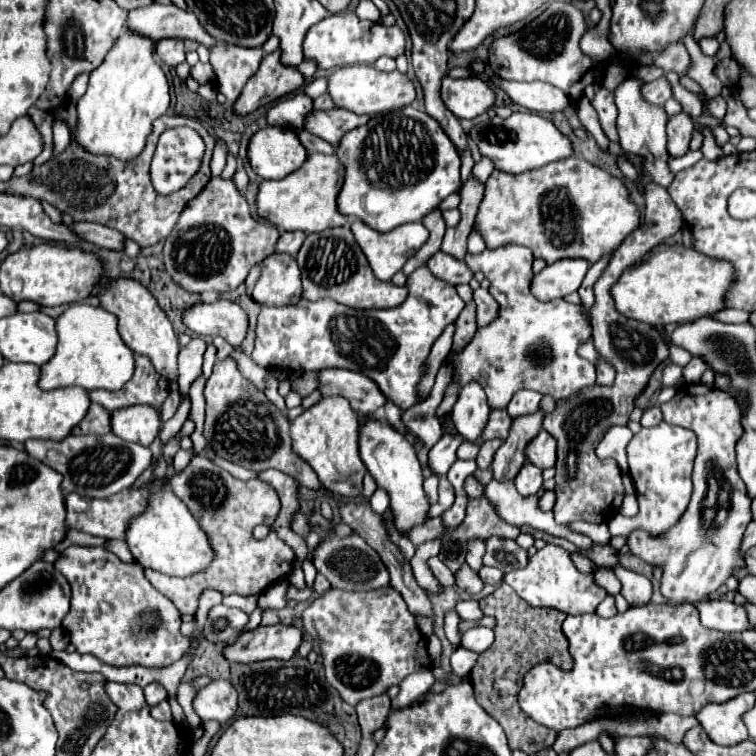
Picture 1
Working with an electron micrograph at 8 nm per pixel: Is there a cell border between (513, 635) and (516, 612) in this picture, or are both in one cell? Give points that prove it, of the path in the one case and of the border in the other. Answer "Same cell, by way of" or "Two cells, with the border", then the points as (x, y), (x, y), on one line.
Same cell, by way of (513, 624)

